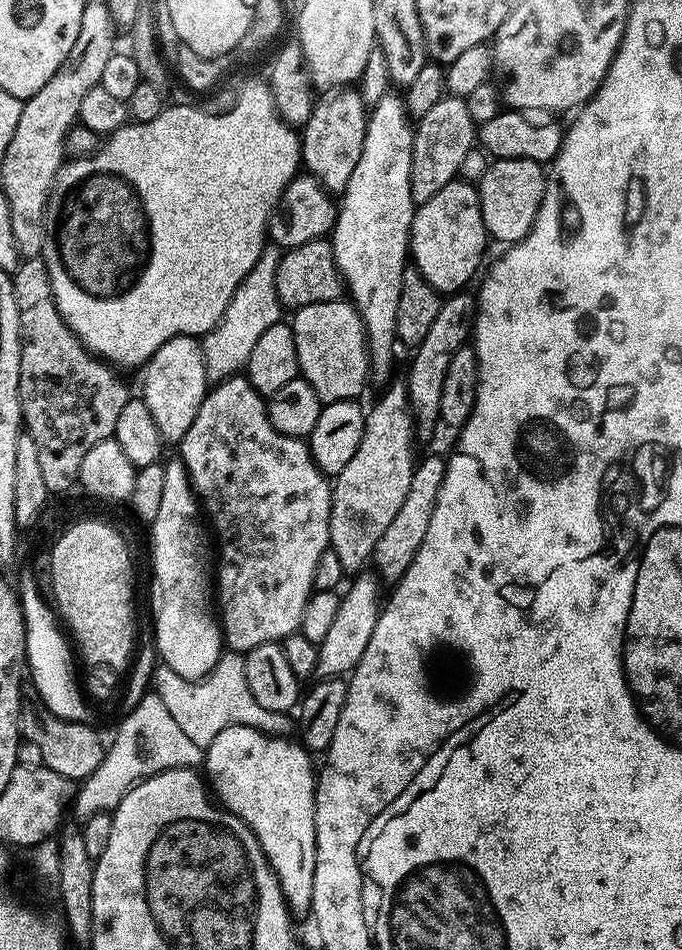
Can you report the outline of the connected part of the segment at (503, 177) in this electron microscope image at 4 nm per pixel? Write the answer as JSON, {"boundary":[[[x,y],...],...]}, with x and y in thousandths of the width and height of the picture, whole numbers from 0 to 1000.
{"boundary":[[[723,167],[717,172],[713,183],[707,183],[707,187],[701,191],[701,197],[704,199],[704,216],[707,217],[707,234],[723,254],[735,253],[739,259],[749,259],[758,257],[765,251],[771,251],[771,246],[783,238],[783,229],[792,220],[799,193],[799,178],[782,168]]]}

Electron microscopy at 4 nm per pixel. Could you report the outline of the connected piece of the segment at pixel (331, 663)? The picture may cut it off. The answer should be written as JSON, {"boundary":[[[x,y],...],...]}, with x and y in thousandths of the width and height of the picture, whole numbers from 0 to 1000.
{"boundary":[[[528,604],[510,619],[510,624],[499,627],[496,647],[488,658],[478,666],[478,672],[468,678],[469,700],[463,702],[463,712],[479,714],[482,712],[503,713],[513,709],[531,697],[531,688],[537,688],[537,680],[543,680],[543,669],[560,643],[560,627],[557,632],[559,612],[550,605],[534,606]]]}

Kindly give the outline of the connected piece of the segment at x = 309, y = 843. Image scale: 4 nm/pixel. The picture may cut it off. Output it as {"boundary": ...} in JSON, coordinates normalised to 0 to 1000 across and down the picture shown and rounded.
{"boundary":[[[345,762],[326,768],[314,777],[314,781],[308,781],[296,805],[314,831],[315,841],[345,859],[353,859],[370,871],[370,876],[393,903],[393,909],[411,928],[424,957],[434,962],[450,961],[456,957],[460,941],[466,813],[462,807],[457,809],[457,800],[459,793],[453,792],[444,782],[434,780],[433,783],[428,777],[393,775],[367,764]]]}

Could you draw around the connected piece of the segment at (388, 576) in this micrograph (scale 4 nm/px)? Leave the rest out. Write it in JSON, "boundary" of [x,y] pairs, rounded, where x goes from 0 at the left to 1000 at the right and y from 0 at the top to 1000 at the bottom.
{"boundary":[[[648,479],[628,480],[614,485],[607,497],[607,503],[601,505],[601,517],[595,519],[595,524],[589,527],[589,533],[584,536],[584,542],[566,554],[566,559],[560,561],[560,566],[554,566],[554,575],[548,582],[550,601],[559,612],[579,613],[591,608],[592,601],[607,592],[619,571],[625,566],[625,560],[630,558],[630,547],[636,541],[642,518],[651,506],[654,484]]]}

